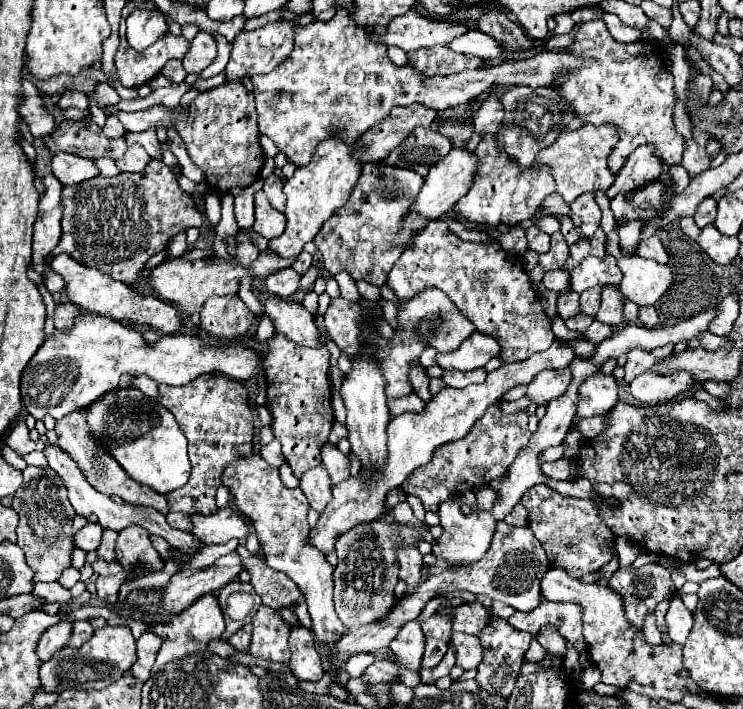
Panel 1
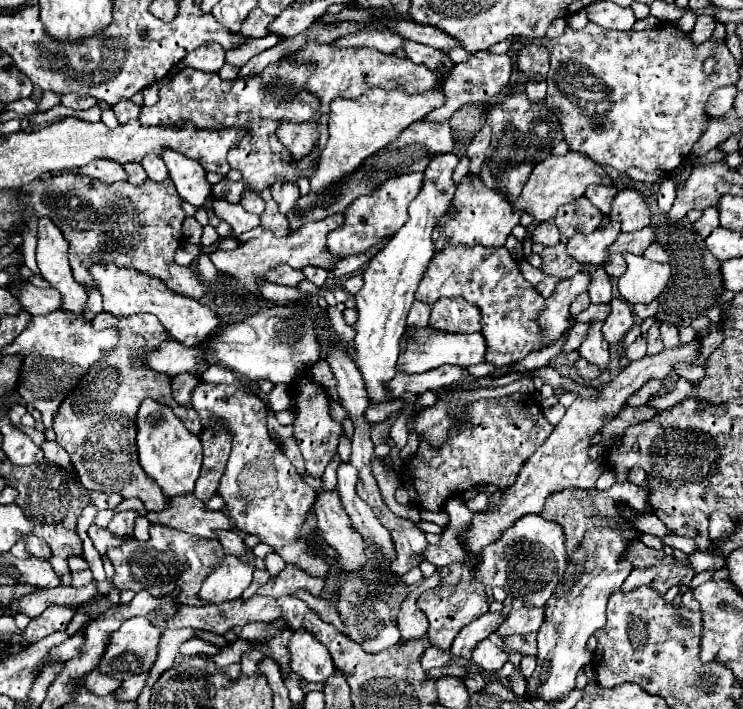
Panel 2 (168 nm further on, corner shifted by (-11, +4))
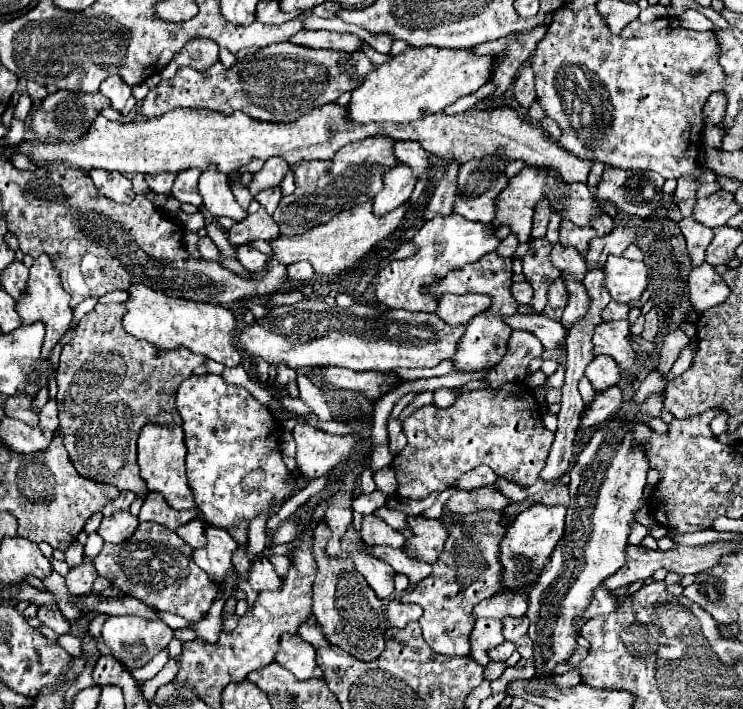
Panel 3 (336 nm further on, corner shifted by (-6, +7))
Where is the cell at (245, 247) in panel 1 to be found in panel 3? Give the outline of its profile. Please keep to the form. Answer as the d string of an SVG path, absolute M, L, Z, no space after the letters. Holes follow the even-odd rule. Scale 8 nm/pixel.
M207 165L207 169L201 173L199 179L199 191L203 197L203 205L213 217L233 217L237 221L247 217L247 211L237 205L231 187L229 177L225 173L219 173L215 165Z

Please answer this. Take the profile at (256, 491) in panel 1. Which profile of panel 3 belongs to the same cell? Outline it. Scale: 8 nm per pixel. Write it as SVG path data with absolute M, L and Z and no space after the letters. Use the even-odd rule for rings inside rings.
M193 375L177 391L177 411L183 419L187 445L187 485L193 491L195 503L207 523L229 529L237 521L251 521L263 509L279 509L281 503L295 491L289 469L283 465L279 451L281 427L271 411L261 405L247 389L229 385L221 375Z

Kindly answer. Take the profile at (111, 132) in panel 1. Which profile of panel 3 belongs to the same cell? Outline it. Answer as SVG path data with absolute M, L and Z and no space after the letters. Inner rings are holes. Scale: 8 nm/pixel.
M107 77L107 81L103 81L99 91L105 97L109 97L113 109L123 109L129 95L131 95L131 87L121 77Z

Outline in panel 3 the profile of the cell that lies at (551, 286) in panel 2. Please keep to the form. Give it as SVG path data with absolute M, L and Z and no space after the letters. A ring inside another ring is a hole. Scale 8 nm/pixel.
M527 281L513 283L511 285L511 295L515 295L515 301L525 305L525 303L529 303L533 299L533 289L531 289L531 285Z

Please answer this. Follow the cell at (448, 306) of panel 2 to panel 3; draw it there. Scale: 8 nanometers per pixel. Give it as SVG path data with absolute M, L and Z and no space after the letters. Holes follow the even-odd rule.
M443 295L439 299L437 315L449 325L467 325L475 315L489 309L487 295Z

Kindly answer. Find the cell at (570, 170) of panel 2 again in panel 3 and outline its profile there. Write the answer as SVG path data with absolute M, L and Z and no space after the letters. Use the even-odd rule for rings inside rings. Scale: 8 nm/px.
M523 167L509 183L503 193L499 193L499 201L495 201L497 213L493 217L493 225L507 225L511 233L517 235L519 243L527 243L531 239L531 219L535 213L535 205L543 199L543 185L557 187L563 193L567 185L555 177L549 177L543 169Z

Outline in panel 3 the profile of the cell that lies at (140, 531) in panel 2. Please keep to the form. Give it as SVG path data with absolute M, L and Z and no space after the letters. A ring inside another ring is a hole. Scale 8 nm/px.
M119 511L119 513L113 513L111 517L103 517L97 533L107 543L123 543L135 533L137 525L139 525L139 519L135 515L131 515L129 511Z

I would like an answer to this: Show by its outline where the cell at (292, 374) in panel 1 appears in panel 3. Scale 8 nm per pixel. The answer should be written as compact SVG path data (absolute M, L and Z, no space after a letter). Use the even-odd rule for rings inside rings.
M295 427L293 439L297 443L297 465L309 479L327 475L359 447L357 437L331 437L315 427Z

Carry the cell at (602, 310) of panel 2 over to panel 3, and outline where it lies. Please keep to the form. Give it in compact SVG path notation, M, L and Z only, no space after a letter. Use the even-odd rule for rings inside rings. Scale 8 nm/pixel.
M611 301L605 311L603 311L603 321L619 321L619 319L627 319L629 313L629 305L621 305Z

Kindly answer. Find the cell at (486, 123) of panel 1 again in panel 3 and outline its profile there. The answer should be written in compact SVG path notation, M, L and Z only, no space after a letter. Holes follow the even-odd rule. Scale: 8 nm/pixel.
M457 163L447 165L447 169L445 169L447 175L443 175L443 181L437 185L437 189L433 191L429 203L423 211L425 221L429 221L431 217L437 217L437 215L451 213L451 205L457 199L457 171L459 171Z

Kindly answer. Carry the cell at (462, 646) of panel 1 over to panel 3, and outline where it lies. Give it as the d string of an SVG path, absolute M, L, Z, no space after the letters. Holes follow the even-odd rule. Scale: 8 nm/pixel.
M503 641L501 645L489 649L489 657L493 661L507 661L513 651L515 651L515 645L511 645L511 641Z

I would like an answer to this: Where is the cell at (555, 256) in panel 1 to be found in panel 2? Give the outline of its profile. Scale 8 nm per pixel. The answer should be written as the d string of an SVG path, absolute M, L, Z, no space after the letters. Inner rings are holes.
M558 242L556 246L544 248L542 260L544 260L542 270L546 274L554 274L554 276L560 276L560 278L574 276L576 272L582 270L582 266L576 264L576 260L572 260L572 256L568 256L566 244L562 244L562 242Z

